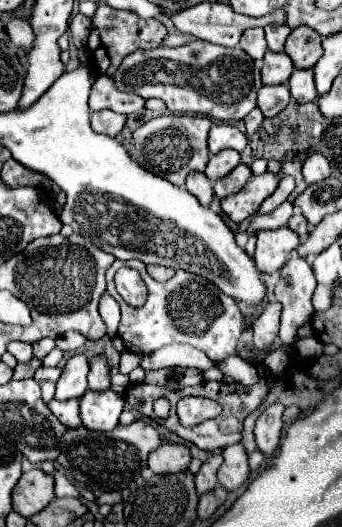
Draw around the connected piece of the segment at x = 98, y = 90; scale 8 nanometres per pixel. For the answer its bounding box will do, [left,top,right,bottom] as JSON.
[88,76,144,116]

